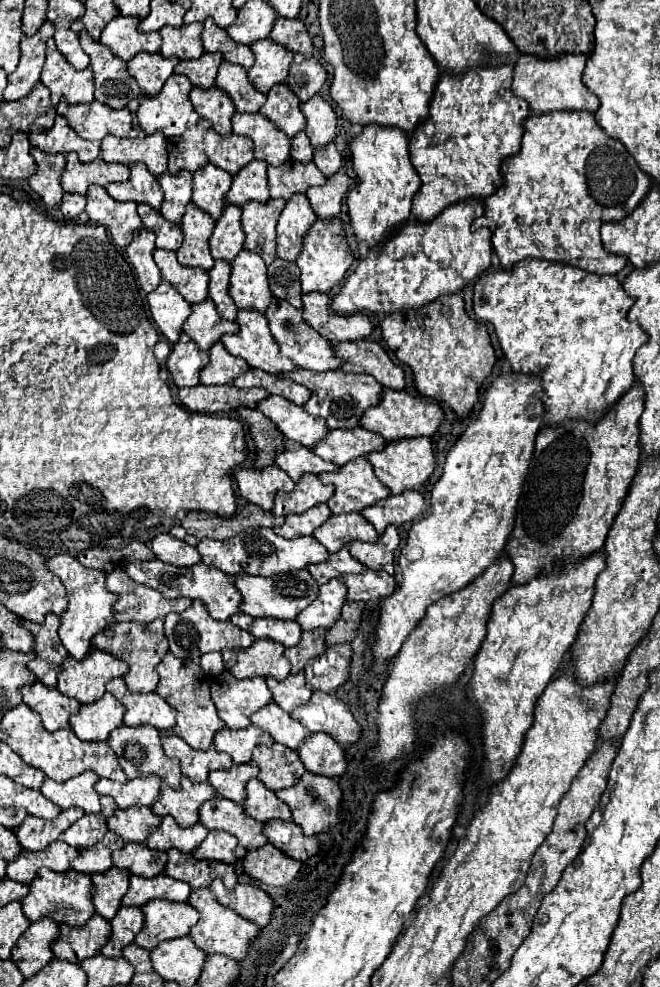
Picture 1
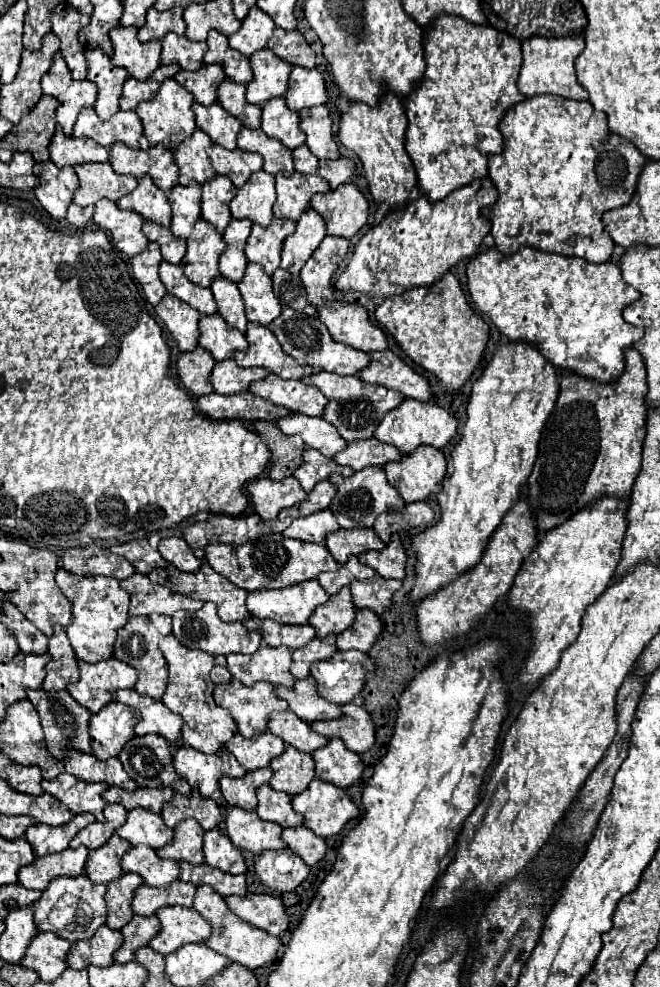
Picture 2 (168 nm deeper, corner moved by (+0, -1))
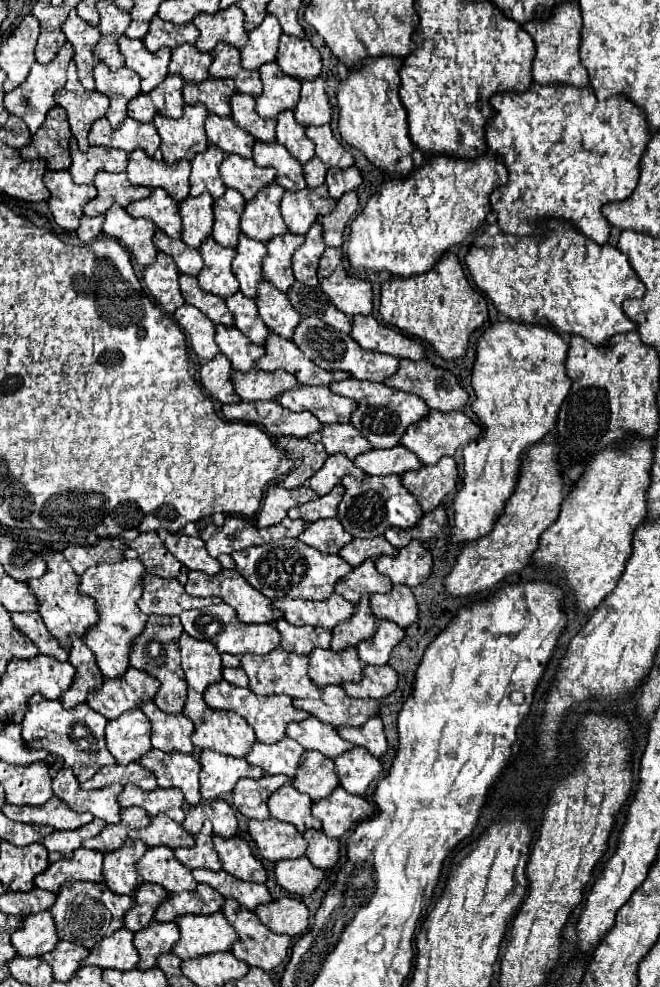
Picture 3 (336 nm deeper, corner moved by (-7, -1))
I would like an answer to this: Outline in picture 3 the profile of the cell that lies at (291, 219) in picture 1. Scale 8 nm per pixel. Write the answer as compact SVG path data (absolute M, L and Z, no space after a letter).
M313 223L311 229L305 233L305 243L293 255L293 275L297 281L315 287L317 285L317 263L321 253L325 251L323 243L323 229L321 223Z

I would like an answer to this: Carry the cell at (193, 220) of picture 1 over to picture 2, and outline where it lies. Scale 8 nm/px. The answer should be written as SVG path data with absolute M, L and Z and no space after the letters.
M200 219L194 225L192 235L188 237L188 251L182 259L182 271L184 275L200 287L210 287L216 277L220 277L218 271L218 257L226 249L224 239L218 231L212 229L204 219Z

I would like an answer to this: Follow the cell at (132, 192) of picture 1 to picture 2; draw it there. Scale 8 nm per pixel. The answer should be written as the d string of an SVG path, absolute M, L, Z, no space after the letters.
M142 177L140 185L130 195L126 195L118 201L118 207L136 211L146 221L158 223L162 227L170 227L172 211L170 211L168 197L162 189L158 189L154 185L154 181L150 177Z

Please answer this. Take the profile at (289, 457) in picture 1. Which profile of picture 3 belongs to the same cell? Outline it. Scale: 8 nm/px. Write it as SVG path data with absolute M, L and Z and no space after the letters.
M329 455L325 465L309 479L309 487L317 493L317 495L325 495L329 493L337 483L341 483L343 475L353 475L355 479L363 479L365 473L361 469L357 469L353 465L351 459L347 459L345 455Z

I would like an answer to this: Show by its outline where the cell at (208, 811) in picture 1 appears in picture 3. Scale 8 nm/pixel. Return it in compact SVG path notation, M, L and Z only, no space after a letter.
M277 819L265 821L249 821L249 835L257 843L261 857L267 861L279 859L297 859L305 855L307 841L303 835L289 823L281 823Z

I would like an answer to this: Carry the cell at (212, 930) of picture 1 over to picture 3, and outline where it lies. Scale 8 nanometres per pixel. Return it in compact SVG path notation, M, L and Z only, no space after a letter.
M227 897L225 905L221 905L221 913L225 913L225 919L239 935L239 939L231 945L231 953L237 959L245 961L249 967L271 971L287 957L291 939L261 925L261 921L249 913L249 909L241 909L237 901L229 901Z

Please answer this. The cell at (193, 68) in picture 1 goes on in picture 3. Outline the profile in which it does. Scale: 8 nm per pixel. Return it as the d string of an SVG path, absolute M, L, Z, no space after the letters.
M209 77L209 81L201 81L201 85L185 85L183 99L189 105L203 103L209 113L217 113L219 117L229 117L231 115L229 99L233 91L235 91L233 81Z

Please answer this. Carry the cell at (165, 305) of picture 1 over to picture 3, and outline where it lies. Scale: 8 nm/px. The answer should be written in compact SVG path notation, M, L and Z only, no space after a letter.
M185 303L173 313L173 319L189 337L191 349L197 353L199 359L209 361L219 353L219 347L213 339L215 337L215 325L197 307L191 307Z

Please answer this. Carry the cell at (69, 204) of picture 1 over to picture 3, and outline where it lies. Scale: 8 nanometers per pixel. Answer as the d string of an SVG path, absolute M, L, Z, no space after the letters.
M81 217L79 229L77 229L77 237L81 243L91 243L99 233L101 233L101 225L103 225L103 217Z

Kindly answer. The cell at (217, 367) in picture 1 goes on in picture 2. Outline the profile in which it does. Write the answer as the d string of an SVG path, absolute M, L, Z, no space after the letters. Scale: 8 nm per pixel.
M226 359L216 363L214 371L212 371L212 385L214 391L218 391L220 395L234 395L234 393L244 393L250 389L250 385L254 381L260 381L268 375L268 369L244 369L240 365L236 365L234 359Z

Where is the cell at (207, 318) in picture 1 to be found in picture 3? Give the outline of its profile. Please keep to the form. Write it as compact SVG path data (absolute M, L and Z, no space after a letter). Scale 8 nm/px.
M217 325L215 341L221 349L221 353L231 361L233 369L237 371L249 371L255 367L255 361L265 353L261 345L255 345L249 341L237 327L225 327Z

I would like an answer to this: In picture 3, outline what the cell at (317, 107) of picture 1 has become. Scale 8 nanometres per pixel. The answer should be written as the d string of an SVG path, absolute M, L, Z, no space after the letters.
M309 125L307 137L315 143L315 155L329 167L349 167L353 165L353 155L339 143L333 135L331 125Z

